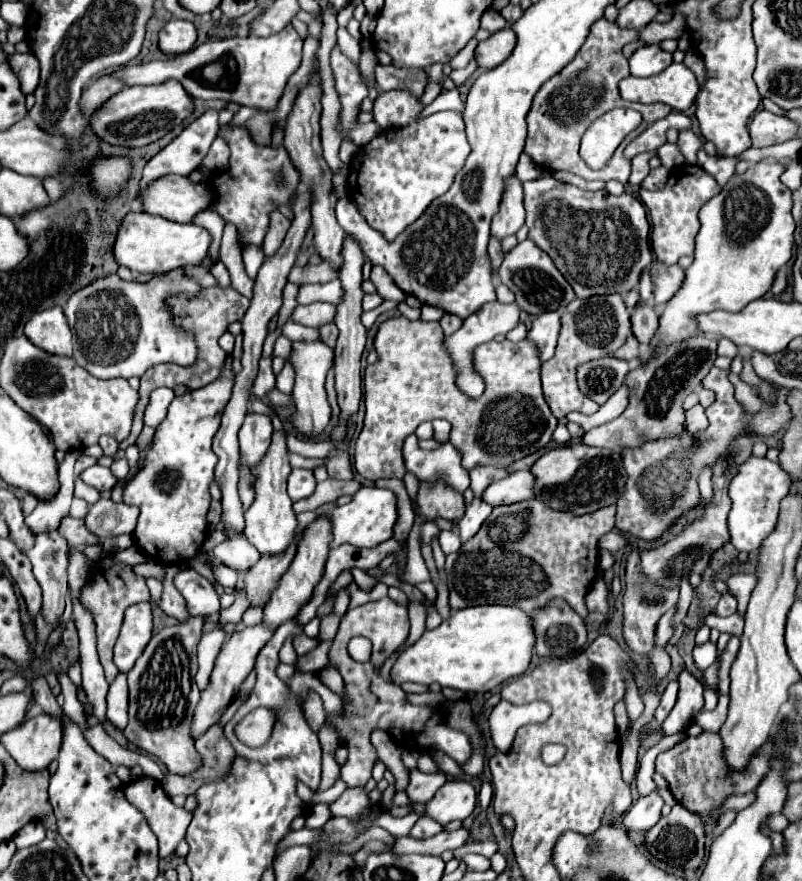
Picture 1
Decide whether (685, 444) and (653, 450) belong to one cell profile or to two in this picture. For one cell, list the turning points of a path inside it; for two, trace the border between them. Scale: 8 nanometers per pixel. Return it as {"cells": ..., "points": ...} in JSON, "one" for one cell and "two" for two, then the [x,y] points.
{"cells":"one","points":[[669,448]]}

